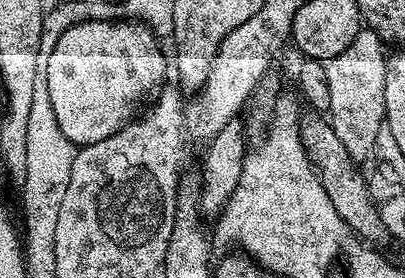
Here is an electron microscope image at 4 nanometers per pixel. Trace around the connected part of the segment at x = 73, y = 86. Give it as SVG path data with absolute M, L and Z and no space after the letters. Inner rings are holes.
M88 20L82 24L72 24L66 32L61 33L59 42L49 51L43 60L43 70L47 74L47 94L51 94L51 110L55 110L55 118L59 122L59 128L63 134L75 146L84 146L103 142L111 134L122 131L157 95L161 92L161 87L165 84L165 64L167 68L167 56L161 53L161 44L158 33L150 28L148 24L140 22L114 22L111 20Z

